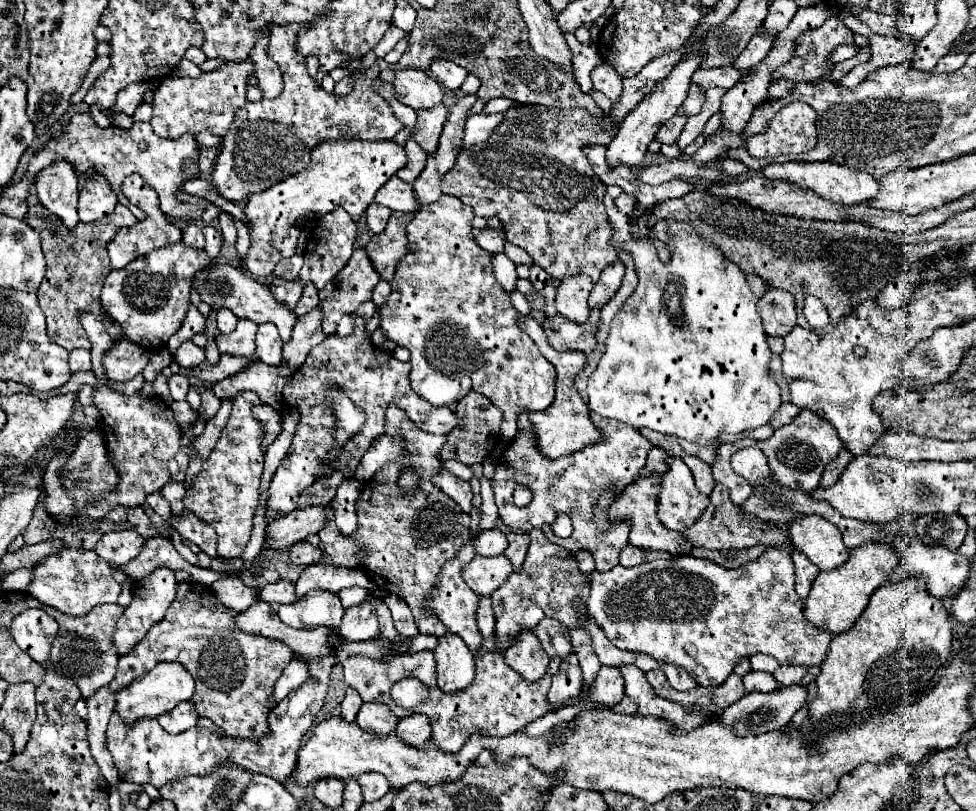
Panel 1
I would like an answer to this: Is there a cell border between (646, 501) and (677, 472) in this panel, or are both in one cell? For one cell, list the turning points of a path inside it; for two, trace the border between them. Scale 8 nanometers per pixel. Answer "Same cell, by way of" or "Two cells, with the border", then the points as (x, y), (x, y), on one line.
Two cells, with the border (661, 474), (661, 489), (657, 496), (657, 517), (660, 518), (662, 525), (667, 527), (667, 529), (669, 529), (670, 531), (683, 533)

